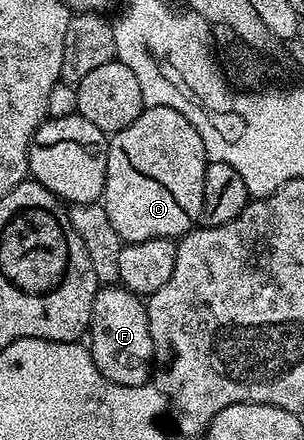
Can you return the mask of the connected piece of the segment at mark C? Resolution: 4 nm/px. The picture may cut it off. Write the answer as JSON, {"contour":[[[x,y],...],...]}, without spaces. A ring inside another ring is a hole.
{"contour":[[[147,106],[140,116],[136,116],[136,120],[132,120],[132,124],[128,124],[128,128],[124,128],[112,135],[106,147],[106,183],[104,184],[104,192],[100,201],[106,207],[108,220],[112,220],[112,228],[116,228],[116,232],[122,237],[123,243],[152,240],[153,238],[172,238],[177,240],[182,235],[189,234],[191,230],[195,229],[199,225],[202,216],[204,172],[207,165],[206,149],[204,148],[204,140],[200,140],[200,132],[196,132],[194,125],[184,116],[180,116],[180,112],[176,112],[176,108]]]}

